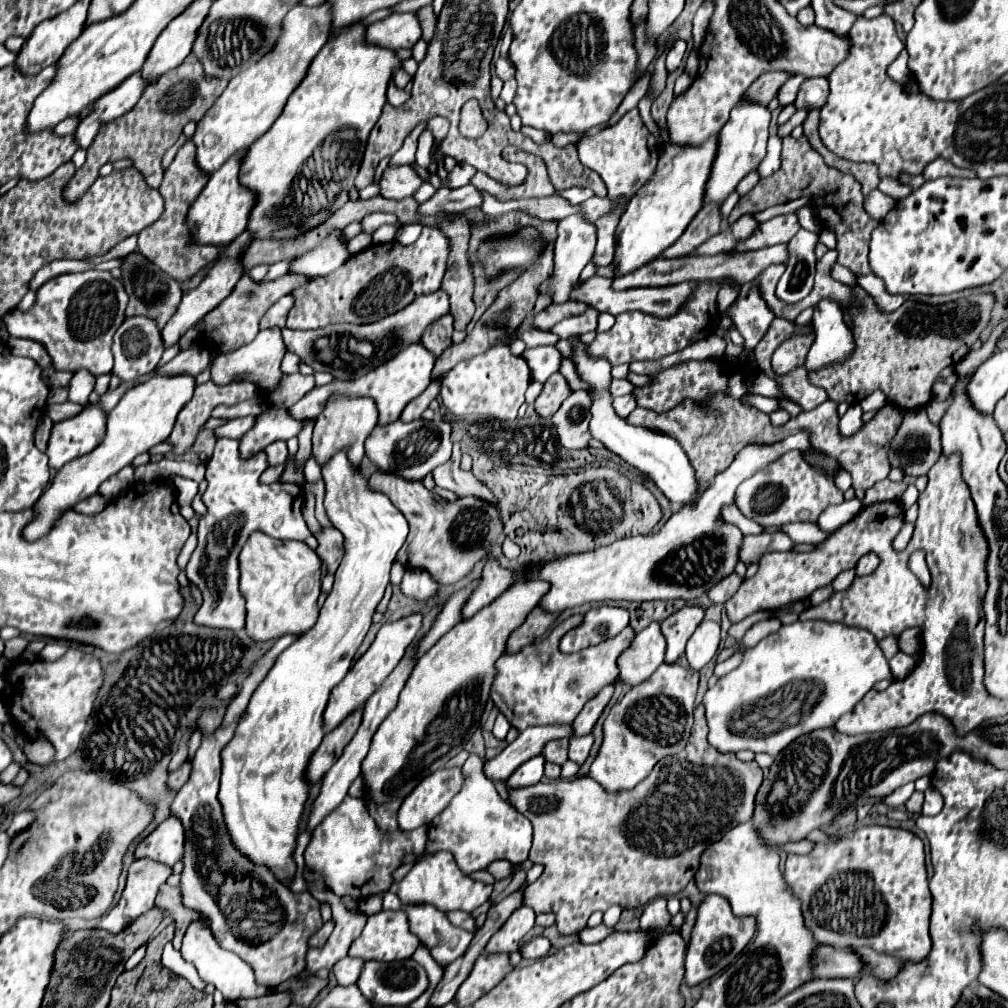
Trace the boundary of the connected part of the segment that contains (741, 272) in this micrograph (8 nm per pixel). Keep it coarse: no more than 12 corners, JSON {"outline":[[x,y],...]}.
{"outline":[[787,244],[653,260],[613,290],[729,276],[745,284],[787,264]]}

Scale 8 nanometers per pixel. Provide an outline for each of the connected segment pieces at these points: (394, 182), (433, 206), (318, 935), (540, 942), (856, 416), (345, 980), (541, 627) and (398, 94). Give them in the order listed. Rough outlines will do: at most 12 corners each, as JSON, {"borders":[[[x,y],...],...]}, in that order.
{"borders":[[[389,166],[381,196],[403,200],[423,180],[411,166]],[[473,184],[439,188],[421,204],[423,214],[481,208],[483,194]],[[333,920],[309,938],[309,946],[321,946],[335,928]],[[545,936],[527,942],[521,948],[527,960],[541,958],[551,950]],[[851,404],[841,416],[841,434],[853,434],[861,426],[861,408]],[[351,956],[333,966],[339,984],[355,984],[361,962]],[[533,608],[509,634],[505,654],[517,654],[549,630],[557,614]],[[391,80],[387,88],[387,102],[393,106],[403,104],[409,94],[399,90]]]}

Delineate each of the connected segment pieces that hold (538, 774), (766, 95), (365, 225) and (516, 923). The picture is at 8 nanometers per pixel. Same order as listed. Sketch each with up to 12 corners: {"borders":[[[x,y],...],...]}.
{"borders":[[[543,756],[527,760],[509,776],[507,788],[535,786],[543,778]],[[765,72],[743,98],[769,104],[789,74]],[[373,212],[361,220],[365,234],[383,224],[397,224],[397,216]],[[517,908],[489,938],[485,952],[515,952],[535,912]]]}

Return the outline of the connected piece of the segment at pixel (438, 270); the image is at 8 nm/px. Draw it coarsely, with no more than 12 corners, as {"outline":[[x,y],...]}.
{"outline":[[371,244],[293,290],[287,326],[377,322],[435,292],[449,244]]}

